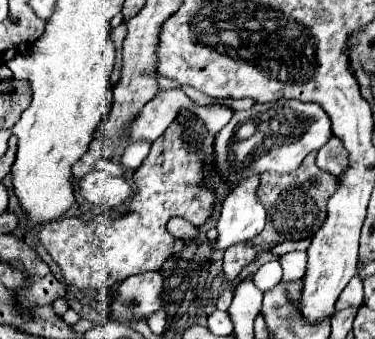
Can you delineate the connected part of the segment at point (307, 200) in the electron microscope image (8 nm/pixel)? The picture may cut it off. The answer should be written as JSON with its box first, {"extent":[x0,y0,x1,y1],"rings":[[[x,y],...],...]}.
{"extent":[223,151,337,283],"rings":[[[315,151],[311,155],[307,155],[307,159],[303,159],[303,163],[287,175],[275,175],[275,173],[263,173],[261,175],[261,187],[259,187],[259,201],[261,205],[267,209],[267,223],[265,229],[251,241],[243,241],[243,243],[235,243],[225,251],[225,259],[223,259],[223,273],[225,273],[225,281],[233,283],[239,275],[239,271],[253,261],[253,257],[261,251],[267,251],[283,241],[297,241],[303,237],[311,237],[321,225],[323,219],[327,215],[325,205],[327,199],[335,193],[337,187],[337,177],[331,173],[321,171],[315,165]]]}

